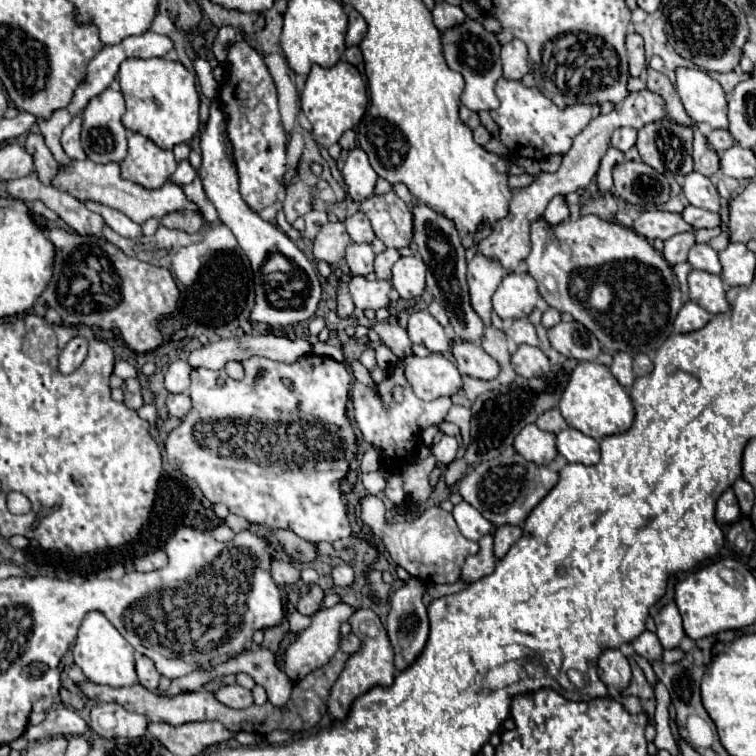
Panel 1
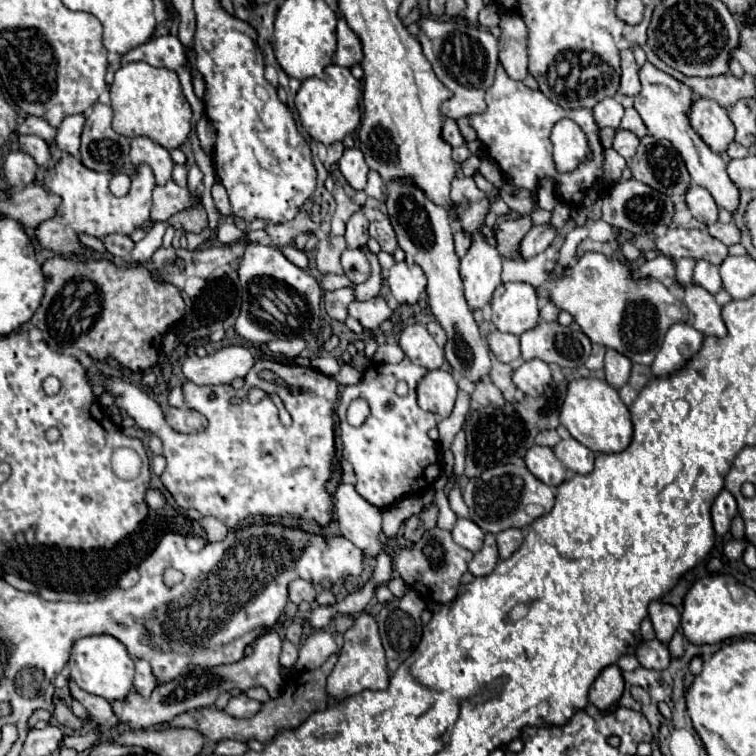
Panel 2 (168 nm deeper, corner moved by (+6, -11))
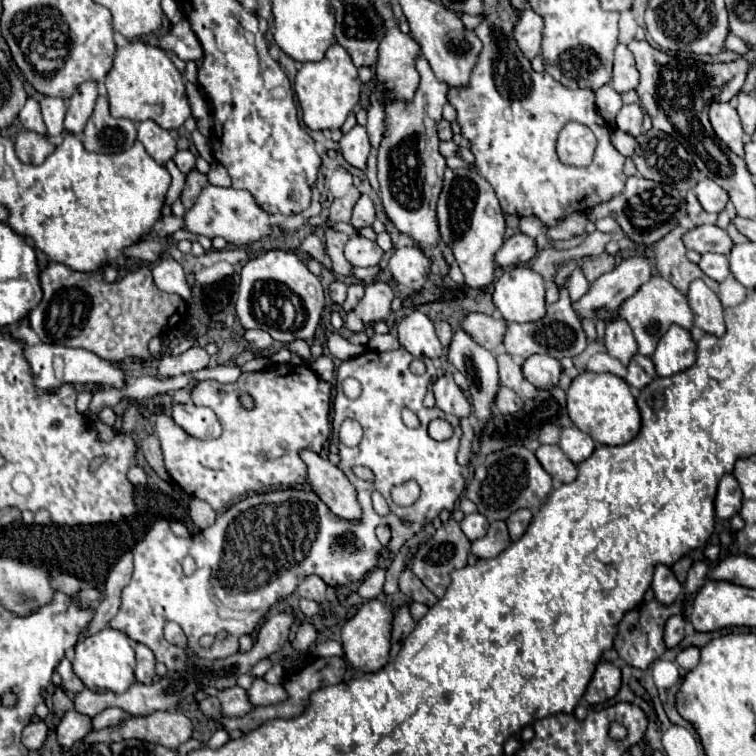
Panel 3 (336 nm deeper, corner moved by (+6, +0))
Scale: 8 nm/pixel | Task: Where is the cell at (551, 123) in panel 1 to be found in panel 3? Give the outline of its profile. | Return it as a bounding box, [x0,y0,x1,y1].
[447,12,627,228]

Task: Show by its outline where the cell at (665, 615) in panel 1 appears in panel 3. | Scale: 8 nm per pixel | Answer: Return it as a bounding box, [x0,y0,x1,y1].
[651,564,683,604]

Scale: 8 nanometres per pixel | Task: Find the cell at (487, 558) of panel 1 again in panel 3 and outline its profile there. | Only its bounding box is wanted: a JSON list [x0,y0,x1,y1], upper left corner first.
[471,520,511,558]

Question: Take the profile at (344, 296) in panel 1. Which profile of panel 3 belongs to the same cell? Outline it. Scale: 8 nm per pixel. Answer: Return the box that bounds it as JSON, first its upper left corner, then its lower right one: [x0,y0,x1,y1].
[329,280,347,304]

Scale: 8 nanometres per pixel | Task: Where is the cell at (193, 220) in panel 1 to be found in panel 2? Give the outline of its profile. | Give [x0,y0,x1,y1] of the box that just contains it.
[167,205,207,233]

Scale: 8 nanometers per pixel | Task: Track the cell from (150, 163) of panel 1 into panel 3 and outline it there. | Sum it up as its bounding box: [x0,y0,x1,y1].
[137,120,177,164]

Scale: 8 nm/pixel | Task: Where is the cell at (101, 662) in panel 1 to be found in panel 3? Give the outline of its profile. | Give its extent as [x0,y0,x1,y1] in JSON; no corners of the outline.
[73,628,135,692]

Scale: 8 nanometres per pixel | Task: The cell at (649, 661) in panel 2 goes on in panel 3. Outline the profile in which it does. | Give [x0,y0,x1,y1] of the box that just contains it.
[665,616,685,648]

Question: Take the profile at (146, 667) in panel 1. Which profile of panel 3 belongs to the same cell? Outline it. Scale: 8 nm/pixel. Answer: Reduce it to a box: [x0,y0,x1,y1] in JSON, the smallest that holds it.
[135,644,155,684]

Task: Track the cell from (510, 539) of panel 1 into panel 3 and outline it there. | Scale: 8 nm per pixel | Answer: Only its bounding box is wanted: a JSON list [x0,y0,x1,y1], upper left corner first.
[507,508,533,542]

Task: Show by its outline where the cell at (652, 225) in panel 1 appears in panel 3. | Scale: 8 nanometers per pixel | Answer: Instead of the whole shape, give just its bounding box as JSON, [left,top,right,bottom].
[683,226,733,254]

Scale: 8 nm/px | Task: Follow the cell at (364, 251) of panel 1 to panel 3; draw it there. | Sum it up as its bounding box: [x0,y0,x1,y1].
[345,236,383,266]

